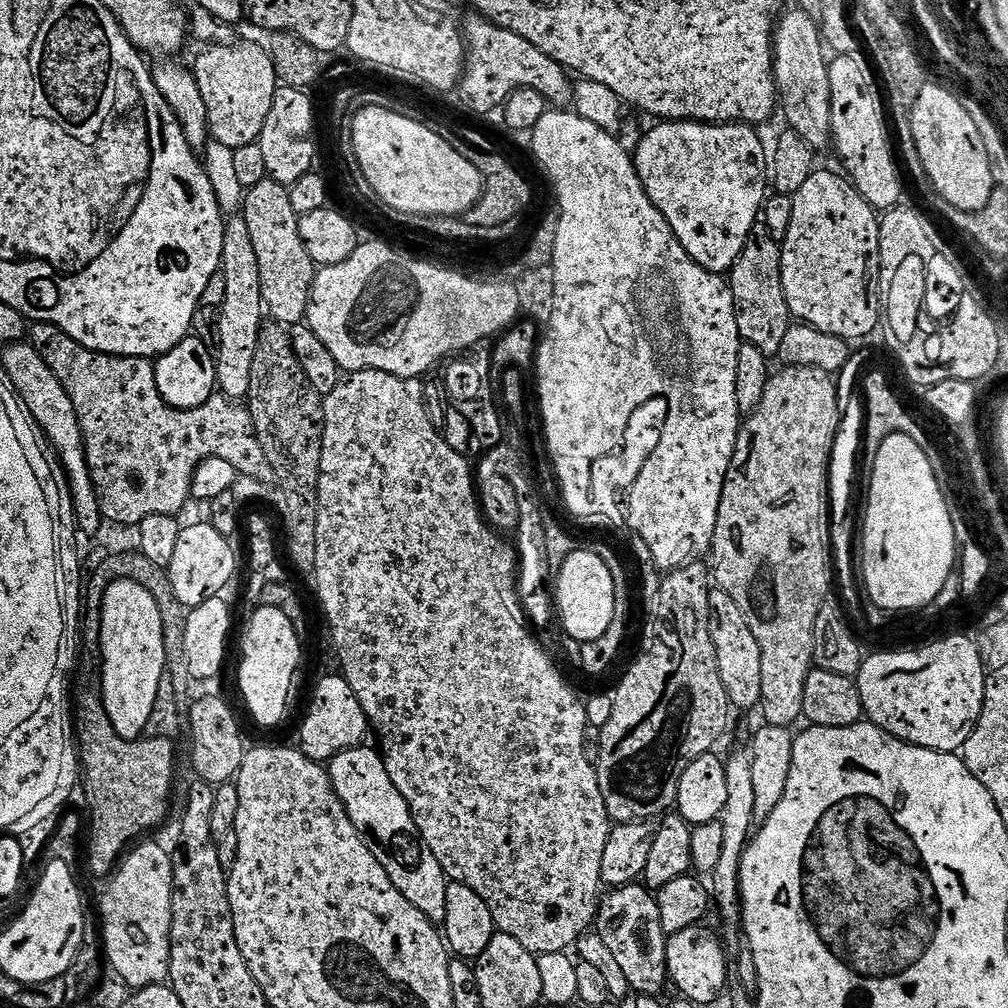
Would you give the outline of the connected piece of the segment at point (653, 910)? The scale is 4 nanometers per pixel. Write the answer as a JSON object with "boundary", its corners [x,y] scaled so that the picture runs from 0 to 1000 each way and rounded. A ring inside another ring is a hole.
{"boundary":[[[647,888],[641,895],[633,895],[631,901],[629,901],[629,891],[625,891],[625,907],[619,907],[619,915],[617,917],[611,917],[611,915],[605,915],[605,911],[611,911],[611,909],[603,909],[599,911],[599,908],[592,904],[589,917],[599,917],[603,915],[603,921],[605,925],[599,925],[594,930],[594,936],[599,937],[599,940],[604,949],[607,949],[610,954],[613,954],[614,961],[621,966],[621,972],[624,974],[626,983],[631,986],[638,986],[641,988],[650,989],[658,982],[659,976],[663,972],[663,951],[661,950],[661,924],[655,918],[655,901],[653,899],[653,893],[650,888]]]}

